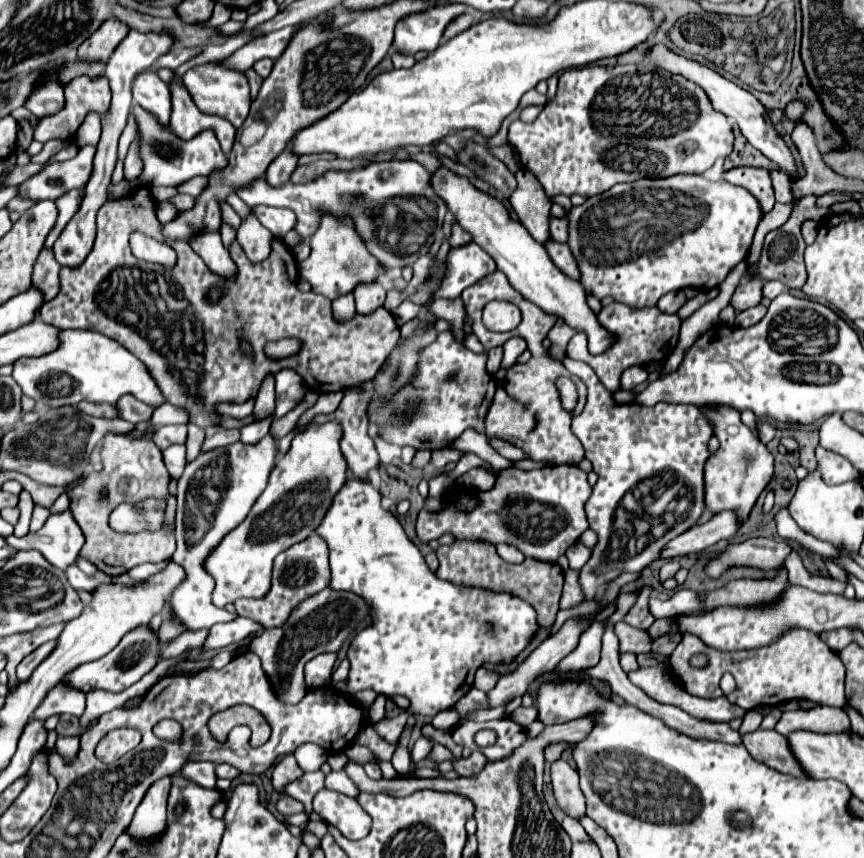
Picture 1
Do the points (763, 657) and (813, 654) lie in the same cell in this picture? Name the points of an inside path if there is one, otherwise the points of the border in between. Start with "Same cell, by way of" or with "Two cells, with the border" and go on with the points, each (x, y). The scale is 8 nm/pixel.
Same cell, by way of (785, 665)

